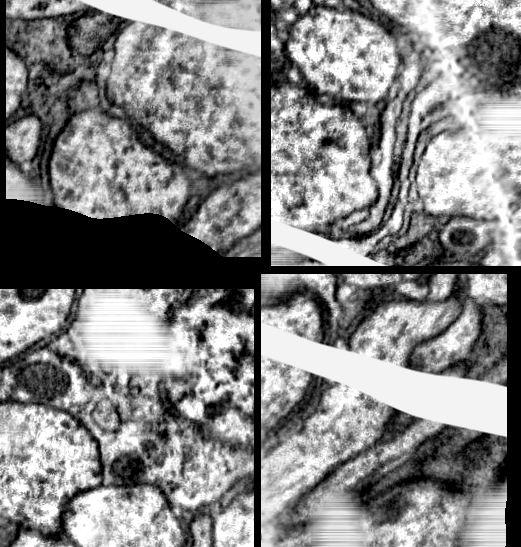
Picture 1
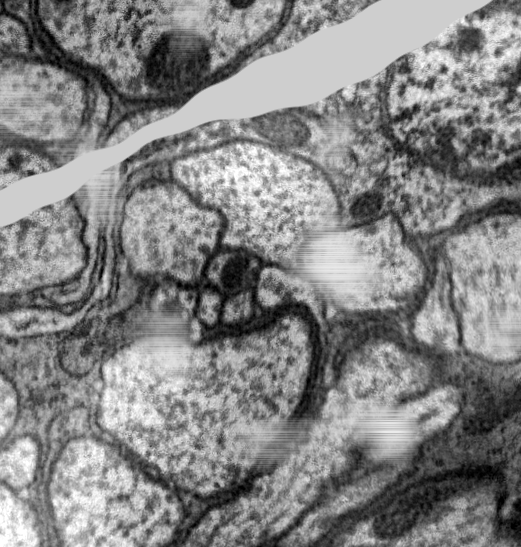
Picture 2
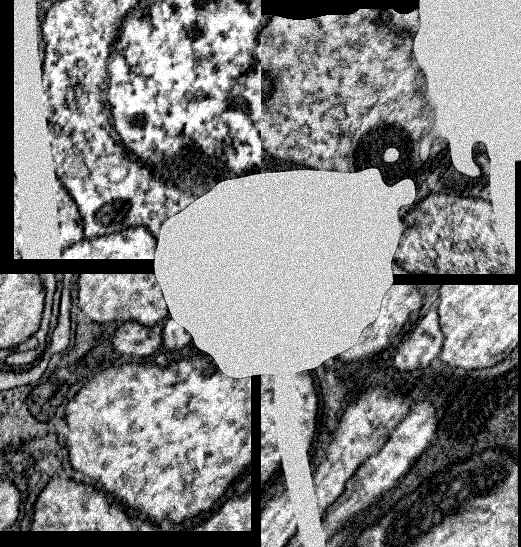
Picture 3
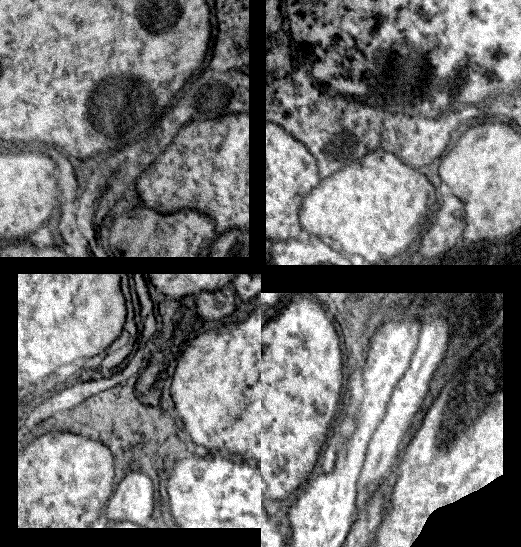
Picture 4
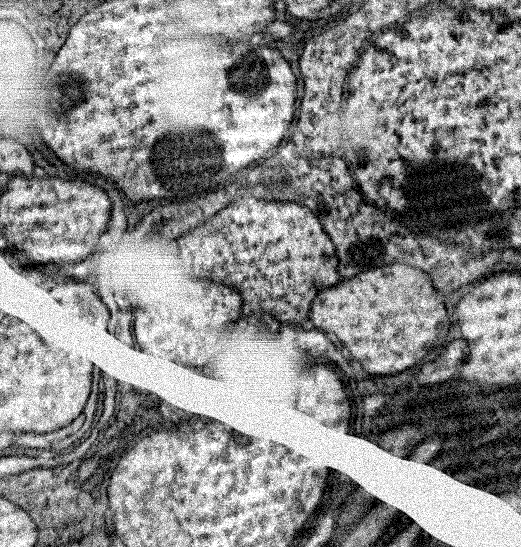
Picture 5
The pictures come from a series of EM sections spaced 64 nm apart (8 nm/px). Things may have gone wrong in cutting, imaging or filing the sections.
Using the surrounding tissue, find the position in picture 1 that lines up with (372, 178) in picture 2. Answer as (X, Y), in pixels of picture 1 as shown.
(139, 438)

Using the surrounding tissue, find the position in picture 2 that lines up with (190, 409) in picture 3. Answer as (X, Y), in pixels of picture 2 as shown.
(225, 384)

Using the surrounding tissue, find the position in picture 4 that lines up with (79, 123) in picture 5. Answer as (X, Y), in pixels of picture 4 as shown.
(9, 95)

